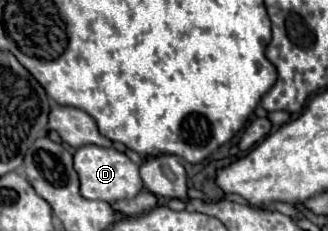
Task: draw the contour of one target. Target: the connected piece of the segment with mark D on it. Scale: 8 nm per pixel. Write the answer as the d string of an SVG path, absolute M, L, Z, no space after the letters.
M98 145L80 147L74 153L74 169L80 175L80 191L86 199L100 199L106 203L116 203L122 199L134 199L144 187L140 179L140 167L116 149L106 149Z

